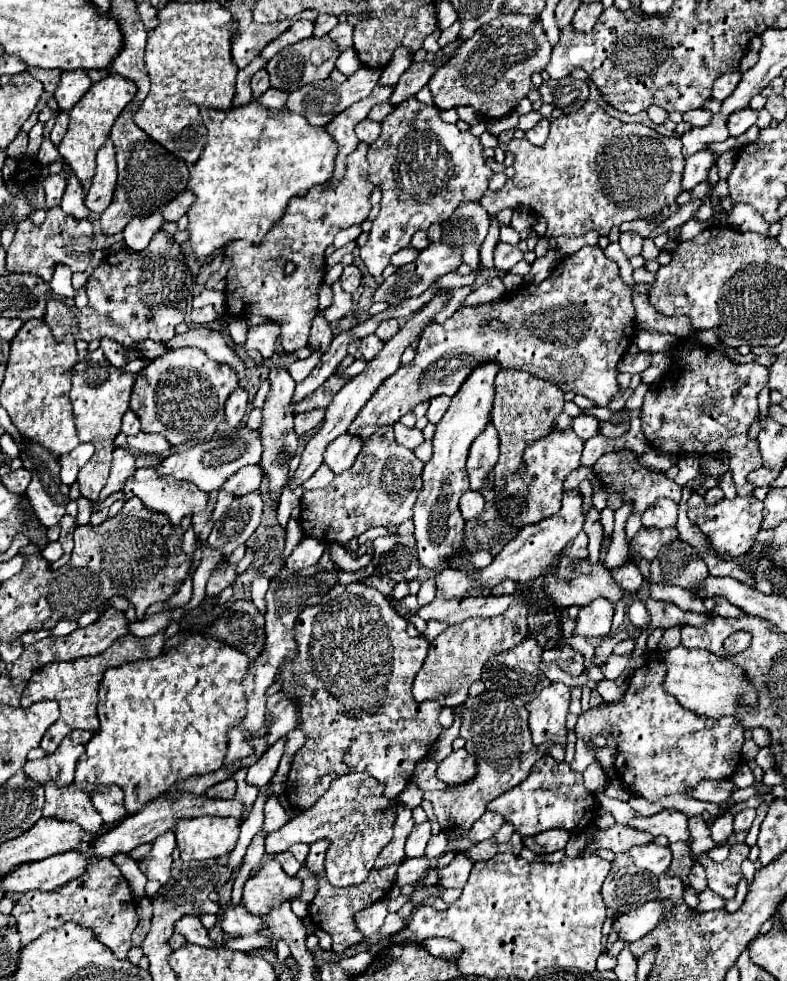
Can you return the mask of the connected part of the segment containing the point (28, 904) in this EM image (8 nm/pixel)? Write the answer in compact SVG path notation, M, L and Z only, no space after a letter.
M107 858L91 862L83 878L77 878L75 882L69 882L69 886L63 886L55 892L31 890L23 894L15 902L11 914L17 918L17 930L23 946L27 946L44 932L63 926L65 922L75 922L83 928L89 928L107 948L117 954L119 960L127 958L127 952L131 950L131 934L137 928L137 902L131 896L129 882Z

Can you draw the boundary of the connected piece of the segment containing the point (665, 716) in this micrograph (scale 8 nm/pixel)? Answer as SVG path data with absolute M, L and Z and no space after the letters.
M647 658L645 664L633 672L621 702L587 708L575 726L579 738L609 732L609 728L619 730L615 768L621 780L627 782L631 794L649 802L675 792L687 792L703 780L731 778L737 770L735 764L741 762L741 746L745 742L743 726L735 718L699 718L663 690L663 680L665 666L657 658Z

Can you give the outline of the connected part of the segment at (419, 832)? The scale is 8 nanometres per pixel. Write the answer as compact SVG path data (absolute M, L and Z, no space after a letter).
M423 822L419 824L417 828L413 828L409 840L407 840L407 846L405 846L405 854L409 858L417 858L417 856L423 856L425 852L425 846L431 838L431 824L429 822Z

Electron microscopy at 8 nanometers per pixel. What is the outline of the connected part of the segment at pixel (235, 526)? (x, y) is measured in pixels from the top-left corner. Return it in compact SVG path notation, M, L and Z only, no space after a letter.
M259 492L233 498L233 504L227 508L227 512L215 522L215 528L209 534L207 544L223 550L225 558L229 558L231 552L237 546L245 544L247 538L259 528L261 514L263 514L263 498Z

